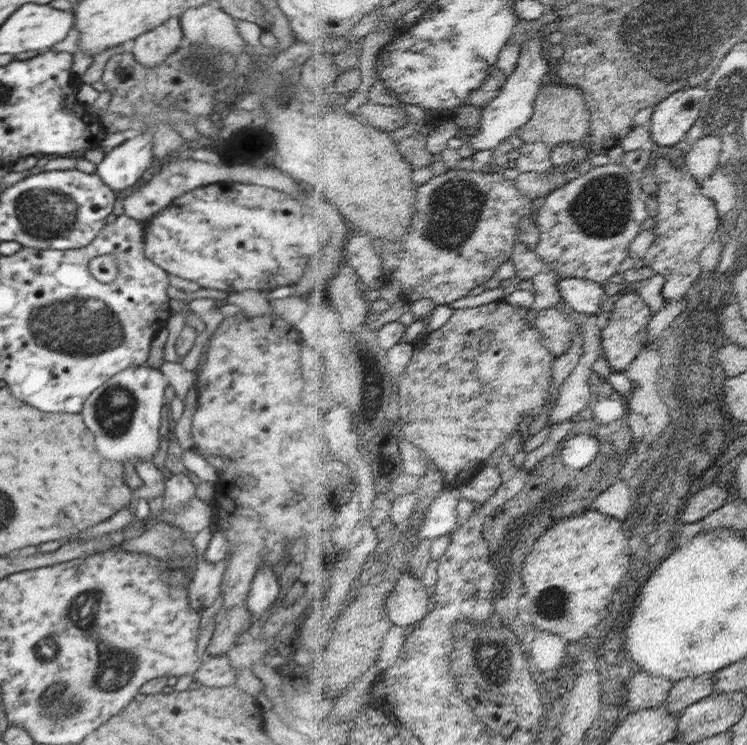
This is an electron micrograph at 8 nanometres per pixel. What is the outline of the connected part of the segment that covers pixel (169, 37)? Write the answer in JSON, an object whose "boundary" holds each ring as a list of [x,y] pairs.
{"boundary":[[[177,17],[153,28],[134,40],[133,57],[143,66],[153,68],[181,47],[183,28]]]}

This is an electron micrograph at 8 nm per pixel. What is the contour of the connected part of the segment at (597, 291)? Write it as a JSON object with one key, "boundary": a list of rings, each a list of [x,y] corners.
{"boundary":[[[582,278],[560,279],[562,297],[581,316],[600,314],[602,298],[606,296],[604,285]]]}

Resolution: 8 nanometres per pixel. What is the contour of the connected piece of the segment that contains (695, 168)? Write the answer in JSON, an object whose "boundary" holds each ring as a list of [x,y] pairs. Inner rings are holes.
{"boundary":[[[712,135],[706,138],[701,138],[698,144],[689,152],[685,158],[686,165],[691,173],[704,184],[704,180],[708,176],[712,176],[714,172],[720,170],[723,146],[726,142],[726,137],[722,135]]]}

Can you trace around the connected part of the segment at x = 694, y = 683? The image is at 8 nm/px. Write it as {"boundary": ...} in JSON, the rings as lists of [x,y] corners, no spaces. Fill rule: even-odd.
{"boundary":[[[709,672],[702,676],[690,676],[678,681],[666,702],[668,709],[678,717],[684,715],[690,706],[708,698],[715,692],[716,681],[717,672]]]}

